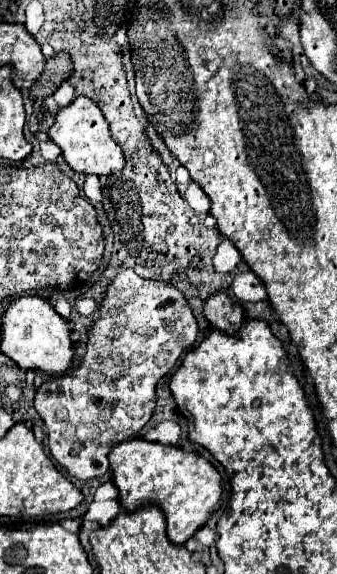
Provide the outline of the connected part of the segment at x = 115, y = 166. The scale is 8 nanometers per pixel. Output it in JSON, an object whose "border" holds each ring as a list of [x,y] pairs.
{"border":[[[85,96],[75,98],[75,102],[71,102],[69,106],[59,110],[59,114],[55,118],[55,124],[49,130],[49,138],[61,148],[65,162],[75,172],[101,176],[101,174],[111,174],[115,170],[121,170],[125,166],[123,150],[111,138],[109,124],[107,124],[101,108],[93,100],[89,100]]]}

